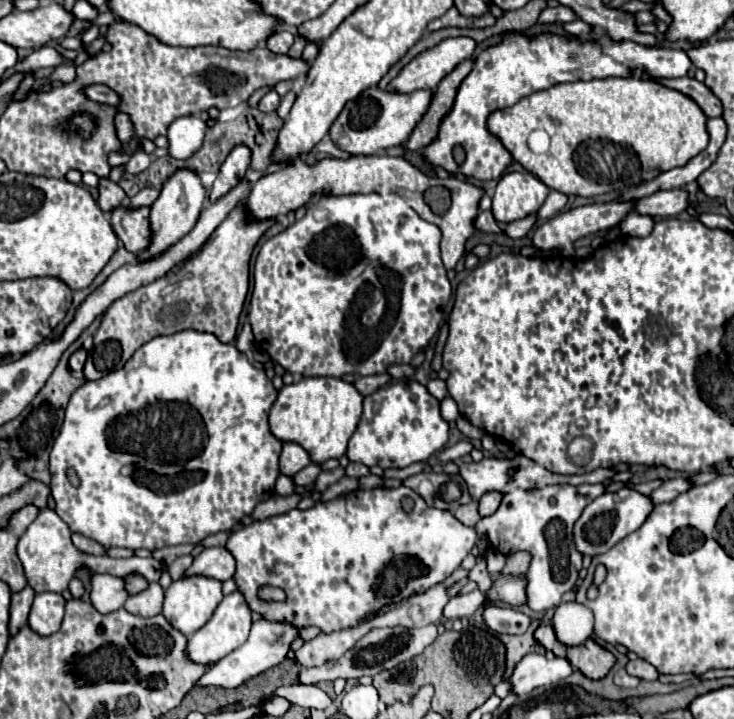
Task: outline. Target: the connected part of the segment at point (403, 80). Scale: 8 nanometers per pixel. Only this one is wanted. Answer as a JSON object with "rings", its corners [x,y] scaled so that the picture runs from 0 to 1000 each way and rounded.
{"rings":[[[613,51],[599,57],[594,65],[569,74],[545,102],[529,115],[529,127],[561,129],[569,124],[591,124],[610,99],[627,85],[643,79],[649,57],[640,51]]]}

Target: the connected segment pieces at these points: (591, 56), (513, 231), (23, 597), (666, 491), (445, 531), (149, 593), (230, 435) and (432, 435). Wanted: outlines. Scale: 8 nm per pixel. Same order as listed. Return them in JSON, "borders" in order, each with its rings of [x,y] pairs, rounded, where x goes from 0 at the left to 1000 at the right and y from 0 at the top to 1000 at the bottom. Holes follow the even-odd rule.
{"borders":[[[[807,38],[807,43],[790,54],[777,49],[736,46],[717,49],[708,43],[684,46],[684,57],[657,68],[643,99],[632,107],[621,127],[616,152],[602,163],[597,174],[597,188],[575,207],[578,227],[591,238],[602,232],[613,241],[632,241],[649,246],[651,252],[681,249],[689,235],[700,227],[698,213],[665,182],[665,160],[703,146],[708,138],[741,127],[747,121],[774,115],[774,113],[804,113],[828,107],[872,107],[872,110],[921,110],[940,99],[943,88],[937,76],[924,65],[883,65],[856,54],[839,57],[823,43]],[[629,202],[635,210],[635,224],[629,229],[619,221],[619,204]]],[[[730,296],[717,299],[714,305],[698,307],[698,310],[692,310],[692,316],[689,316],[689,327],[692,327],[692,330],[700,330],[700,332],[714,330],[714,327],[728,316],[728,310],[730,310],[730,307],[733,307],[733,299],[730,299]]],[[[33,816],[30,822],[16,828],[16,841],[14,841],[14,880],[19,883],[27,872],[33,872],[38,866],[38,853],[46,836],[46,822],[44,816]]],[[[921,663],[921,666],[910,666],[902,672],[902,677],[896,677],[894,683],[888,683],[888,697],[896,702],[896,700],[907,700],[907,697],[916,697],[921,694],[921,688],[943,680],[946,672],[937,666],[937,663]]],[[[545,675],[542,680],[526,680],[526,677],[512,677],[512,680],[504,680],[504,683],[496,683],[496,680],[485,680],[474,688],[466,688],[455,697],[447,697],[447,700],[431,700],[425,708],[417,708],[417,711],[409,711],[409,708],[398,708],[387,716],[379,716],[379,719],[368,719],[368,722],[360,722],[360,725],[346,725],[343,730],[335,730],[324,739],[319,739],[313,747],[311,747],[311,755],[308,755],[308,764],[319,772],[322,777],[322,797],[319,797],[319,808],[322,814],[327,816],[327,822],[332,825],[335,830],[335,839],[341,841],[343,850],[354,853],[360,861],[365,864],[392,864],[403,872],[420,872],[420,869],[431,869],[436,872],[441,880],[452,880],[452,878],[463,878],[469,872],[480,872],[485,869],[488,864],[493,864],[499,855],[510,855],[520,841],[526,839],[542,839],[548,836],[550,830],[559,830],[564,825],[575,825],[575,822],[583,822],[586,816],[591,816],[594,811],[602,811],[619,791],[627,789],[629,777],[640,769],[640,764],[649,758],[649,741],[643,733],[635,733],[629,730],[627,725],[621,725],[616,719],[613,711],[602,711],[602,708],[594,708],[594,705],[583,705],[578,700],[578,694],[572,694],[572,688],[567,688],[561,680]],[[550,691],[559,691],[564,697],[561,702],[561,711],[559,713],[550,713],[548,708],[548,694]],[[542,783],[548,783],[548,800],[542,805],[540,814],[531,814],[526,816],[526,794],[531,791],[542,791]],[[357,814],[368,814],[368,816],[381,816],[390,822],[390,839],[379,839],[379,836],[362,836],[362,833],[354,833],[351,830],[351,822]]],[[[204,811],[196,822],[177,828],[169,847],[177,850],[180,855],[210,858],[221,850],[221,836],[223,836],[223,819],[215,811]]],[[[245,460],[240,466],[218,466],[202,477],[196,477],[180,499],[161,516],[153,516],[142,522],[142,527],[134,530],[117,530],[112,538],[101,544],[95,552],[95,561],[90,566],[90,580],[82,597],[82,605],[74,613],[71,630],[68,630],[68,661],[71,661],[71,691],[76,697],[76,713],[82,722],[95,733],[101,741],[112,741],[128,752],[134,752],[139,761],[174,761],[174,764],[218,764],[229,758],[245,758],[245,755],[262,755],[270,758],[278,747],[313,739],[322,727],[332,722],[332,716],[343,716],[346,705],[373,688],[376,666],[381,663],[381,622],[384,613],[376,611],[365,597],[365,572],[371,561],[376,558],[379,544],[373,541],[371,530],[362,524],[357,513],[349,513],[332,491],[327,491],[319,477],[300,477],[294,466],[275,463],[275,460]],[[150,552],[153,561],[147,566],[139,566],[139,555]],[[153,605],[172,605],[174,613],[169,619],[155,619]],[[93,655],[101,655],[106,663],[106,675],[98,675],[93,666]]],[[[545,530],[531,538],[520,538],[512,547],[501,549],[496,555],[496,574],[488,588],[488,597],[482,599],[477,616],[474,616],[474,638],[485,644],[496,644],[501,650],[518,647],[520,652],[529,650],[556,650],[567,641],[580,641],[586,633],[599,627],[610,613],[610,588],[599,580],[597,555],[591,555],[578,535],[569,530]]]]}

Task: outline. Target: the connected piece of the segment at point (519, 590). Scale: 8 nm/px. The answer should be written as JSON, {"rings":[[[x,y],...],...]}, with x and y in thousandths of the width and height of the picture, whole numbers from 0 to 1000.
{"rings":[[[678,803],[670,811],[670,819],[662,825],[668,833],[687,841],[711,841],[717,839],[717,803]]]}

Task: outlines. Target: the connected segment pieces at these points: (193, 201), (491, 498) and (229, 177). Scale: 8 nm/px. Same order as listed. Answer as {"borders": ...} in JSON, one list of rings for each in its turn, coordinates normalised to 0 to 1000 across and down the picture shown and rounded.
{"borders":[[[[243,235],[237,238],[221,257],[215,277],[204,288],[204,316],[207,316],[207,338],[204,344],[188,355],[188,360],[213,357],[221,349],[226,349],[232,341],[237,341],[245,330],[251,330],[270,307],[275,285],[281,280],[283,268],[281,260],[272,252],[272,243],[262,235]]],[[[678,683],[659,686],[659,688],[654,691],[654,700],[651,700],[651,705],[654,705],[654,716],[657,716],[657,719],[670,716],[670,713],[678,708],[681,697],[684,697],[684,686],[678,686]]],[[[322,204],[316,207],[316,213],[308,218],[308,224],[302,227],[302,235],[292,252],[292,260],[286,266],[286,280],[297,280],[302,271],[308,271],[316,260],[322,260],[327,255],[327,249],[332,246],[335,235],[341,229],[341,210],[335,204]]]]}

